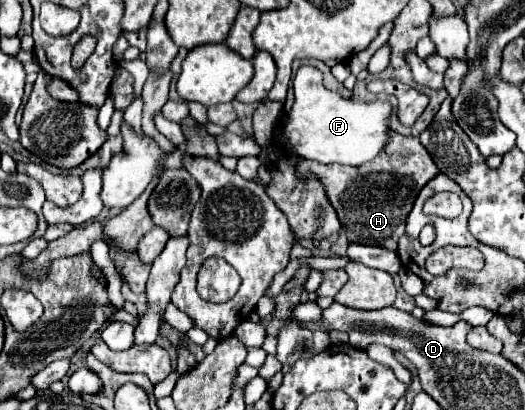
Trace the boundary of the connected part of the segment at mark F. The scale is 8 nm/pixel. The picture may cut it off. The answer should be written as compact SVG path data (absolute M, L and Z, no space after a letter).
M300 66L292 81L294 106L282 138L288 138L294 152L306 160L320 164L348 164L360 166L378 156L390 138L390 102L354 102L324 88L322 72L312 66Z

